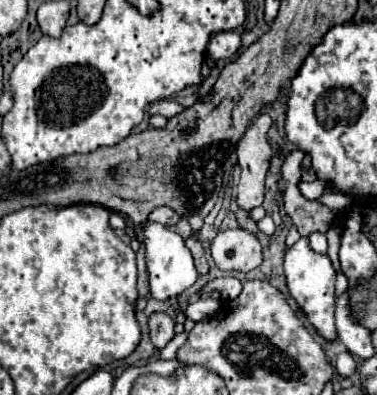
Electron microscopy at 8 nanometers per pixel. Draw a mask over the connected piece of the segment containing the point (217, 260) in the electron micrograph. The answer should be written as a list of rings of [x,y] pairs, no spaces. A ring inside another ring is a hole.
[[[227,229],[211,241],[213,263],[221,271],[249,273],[263,261],[259,239],[243,229]]]

